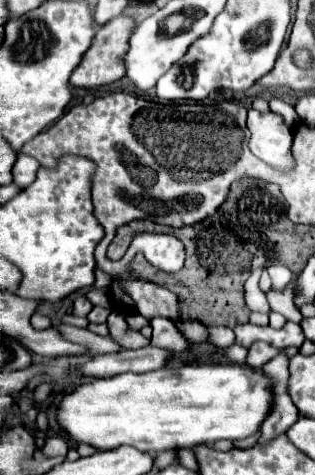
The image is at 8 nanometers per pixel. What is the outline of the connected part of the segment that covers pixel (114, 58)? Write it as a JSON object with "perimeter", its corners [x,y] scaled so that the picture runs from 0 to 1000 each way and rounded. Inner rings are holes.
{"perimeter":[[[378,34],[378,38],[359,38],[352,46],[327,51],[302,72],[302,88],[283,97],[276,114],[263,114],[251,139],[232,147],[225,181],[232,185],[314,185],[314,181],[378,168],[390,160],[384,118],[403,109],[403,84],[410,84],[422,55],[429,55],[422,38],[403,38],[403,34]]]}

